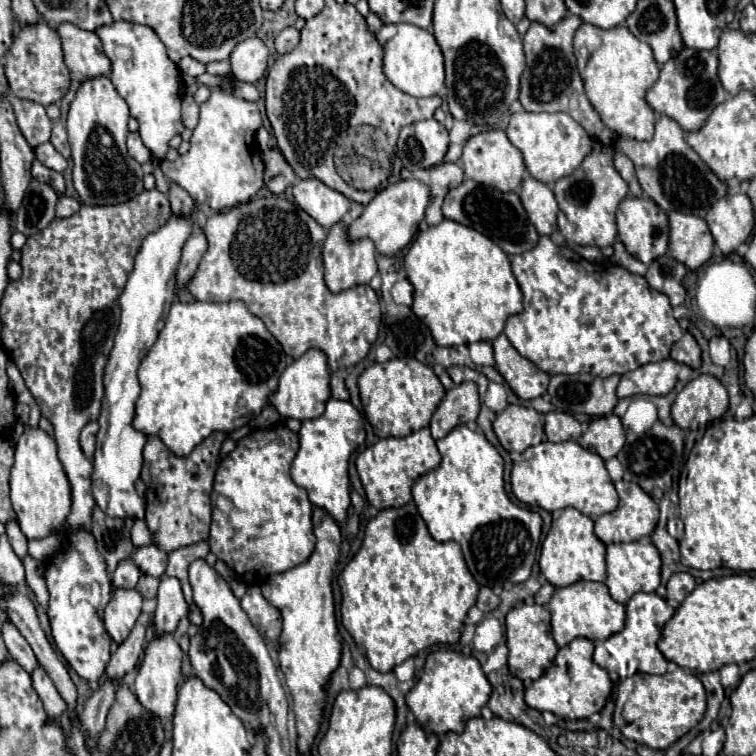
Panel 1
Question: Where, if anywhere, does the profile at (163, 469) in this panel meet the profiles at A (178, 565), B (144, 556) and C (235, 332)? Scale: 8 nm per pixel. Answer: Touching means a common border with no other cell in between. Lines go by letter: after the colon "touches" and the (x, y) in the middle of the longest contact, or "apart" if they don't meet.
A: touches (187, 545)
B: touches (159, 547)
C: touches (194, 446)

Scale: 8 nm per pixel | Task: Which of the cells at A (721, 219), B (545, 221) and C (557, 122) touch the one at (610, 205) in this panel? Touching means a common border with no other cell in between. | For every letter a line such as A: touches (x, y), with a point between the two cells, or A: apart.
A: apart
B: touches (557, 206)
C: touches (576, 168)

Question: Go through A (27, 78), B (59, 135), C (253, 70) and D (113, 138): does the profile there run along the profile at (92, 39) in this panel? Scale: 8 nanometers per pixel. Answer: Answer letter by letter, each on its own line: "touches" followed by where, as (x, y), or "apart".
A: touches (62, 52)
B: apart
C: apart
D: touches (94, 76)

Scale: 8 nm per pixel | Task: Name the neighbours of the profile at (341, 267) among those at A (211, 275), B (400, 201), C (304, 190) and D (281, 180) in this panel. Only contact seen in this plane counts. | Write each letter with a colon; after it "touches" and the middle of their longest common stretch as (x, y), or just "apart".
A: touches (323, 271)
B: touches (362, 237)
C: touches (335, 223)
D: apart

